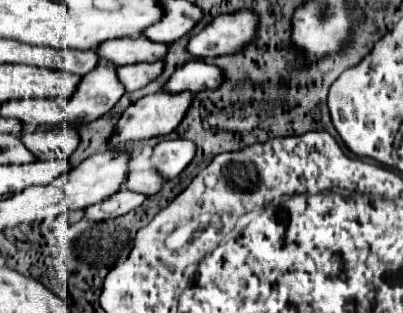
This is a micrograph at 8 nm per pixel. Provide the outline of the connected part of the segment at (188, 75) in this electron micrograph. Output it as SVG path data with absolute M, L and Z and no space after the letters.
M187 62L175 70L163 90L197 94L201 90L215 90L217 86L221 86L221 70L217 70L217 66L205 62Z

